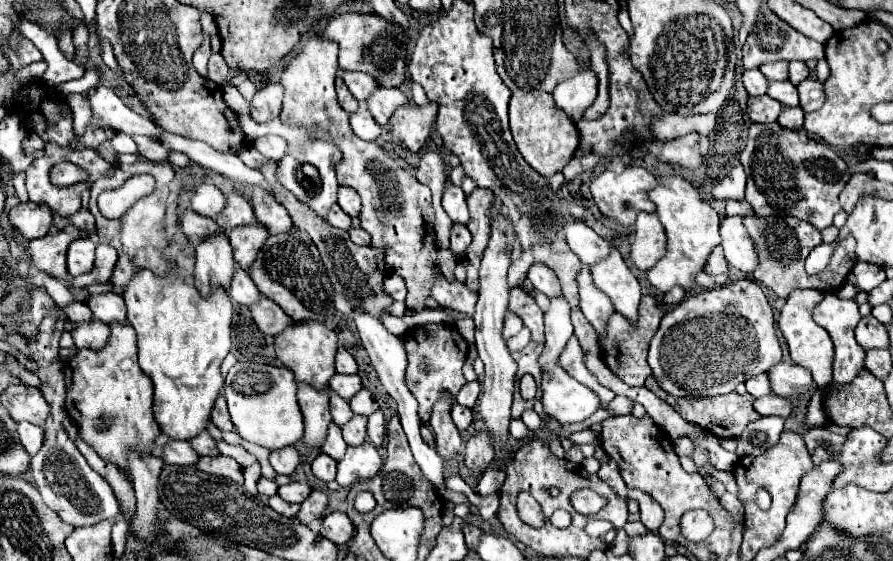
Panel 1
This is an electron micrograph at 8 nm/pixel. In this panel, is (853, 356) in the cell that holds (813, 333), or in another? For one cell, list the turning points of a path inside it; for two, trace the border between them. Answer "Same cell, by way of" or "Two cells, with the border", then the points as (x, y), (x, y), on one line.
Two cells, with the border (816, 306), (812, 307), (813, 320), (827, 330), (835, 347), (835, 357), (832, 361), (833, 377)

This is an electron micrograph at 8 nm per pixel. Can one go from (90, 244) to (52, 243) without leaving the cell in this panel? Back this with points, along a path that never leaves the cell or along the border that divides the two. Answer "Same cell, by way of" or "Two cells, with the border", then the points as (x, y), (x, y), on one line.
Two cells, with the border (70, 277), (70, 274), (67, 270), (67, 250), (70, 248), (71, 242), (74, 242), (78, 239), (86, 239), (87, 236)

